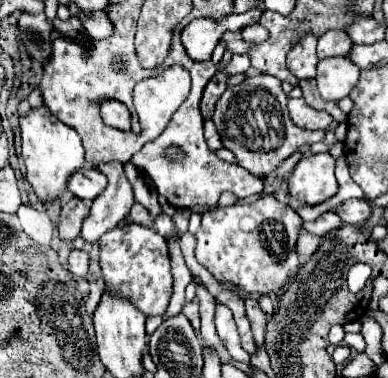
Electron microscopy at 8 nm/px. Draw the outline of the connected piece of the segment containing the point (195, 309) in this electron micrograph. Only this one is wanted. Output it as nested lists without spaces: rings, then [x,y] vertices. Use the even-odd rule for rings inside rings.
[[[195,297],[193,301],[185,301],[185,305],[183,305],[181,313],[191,321],[193,329],[195,329],[195,331],[199,331],[199,299]]]

